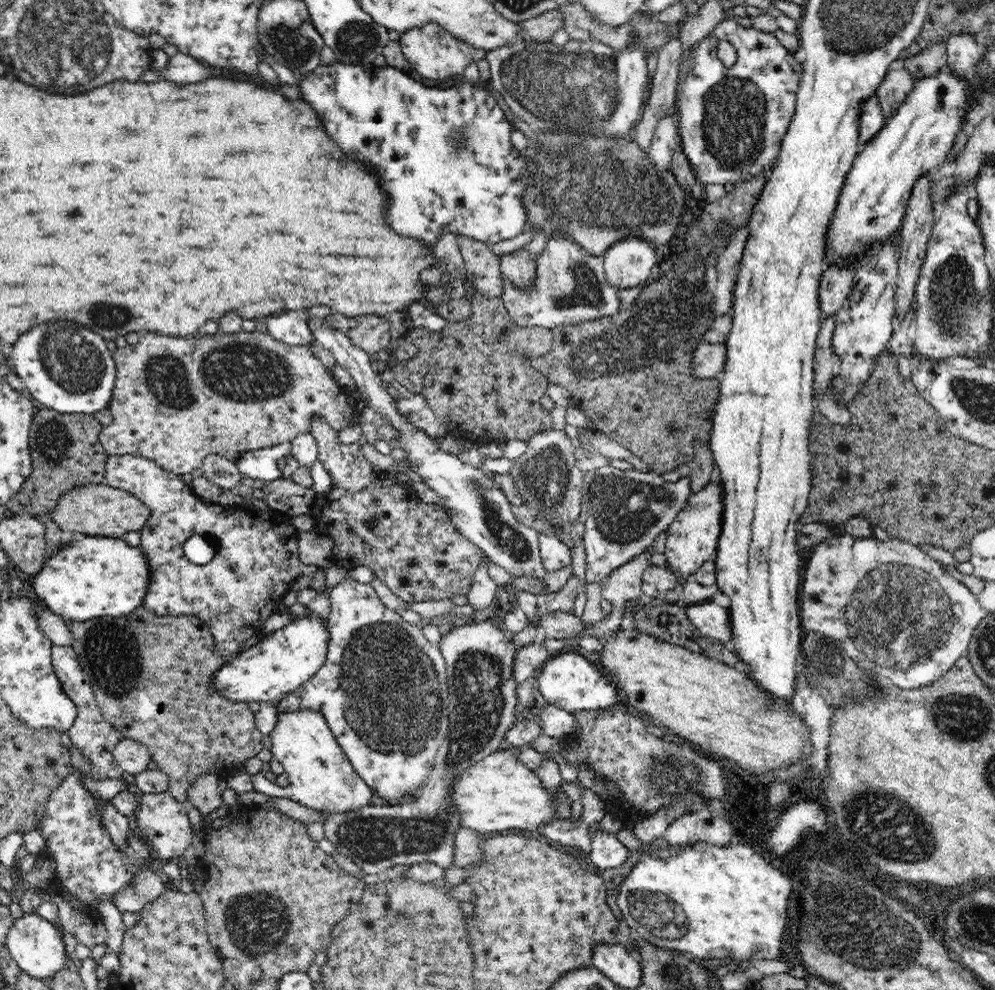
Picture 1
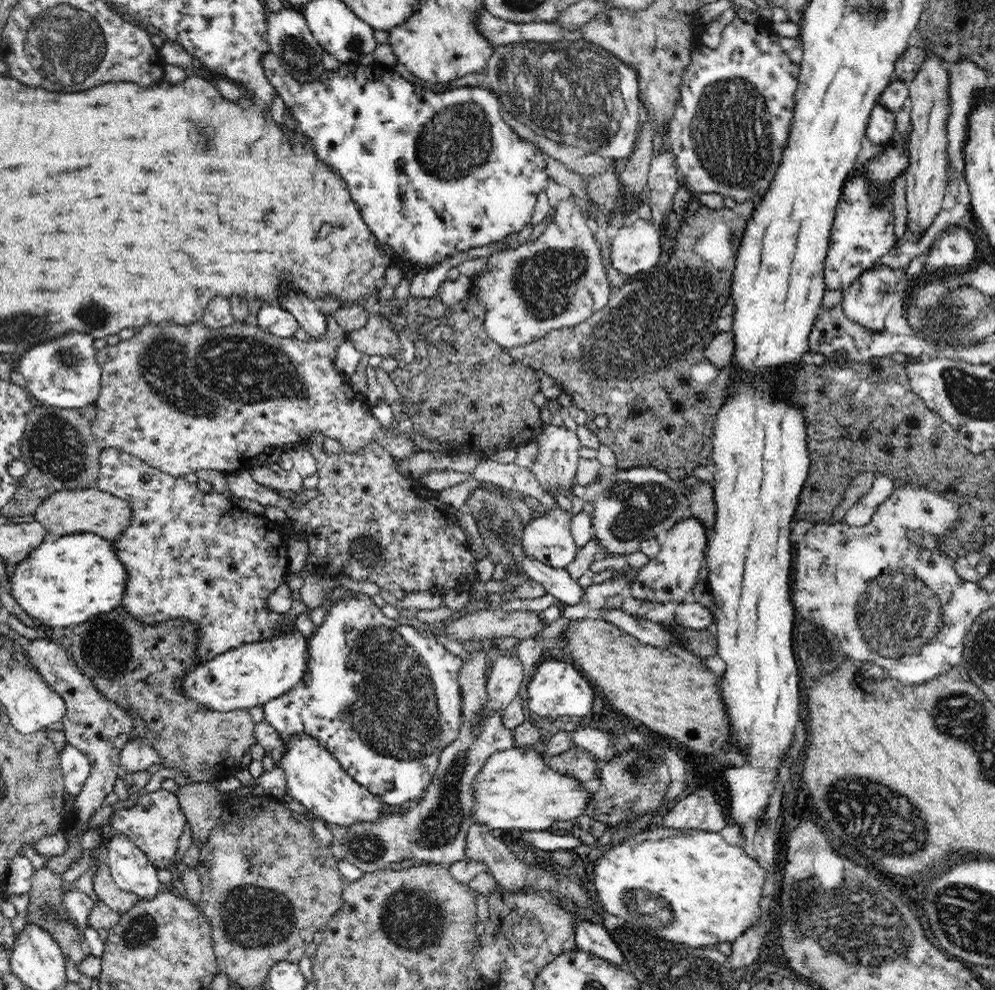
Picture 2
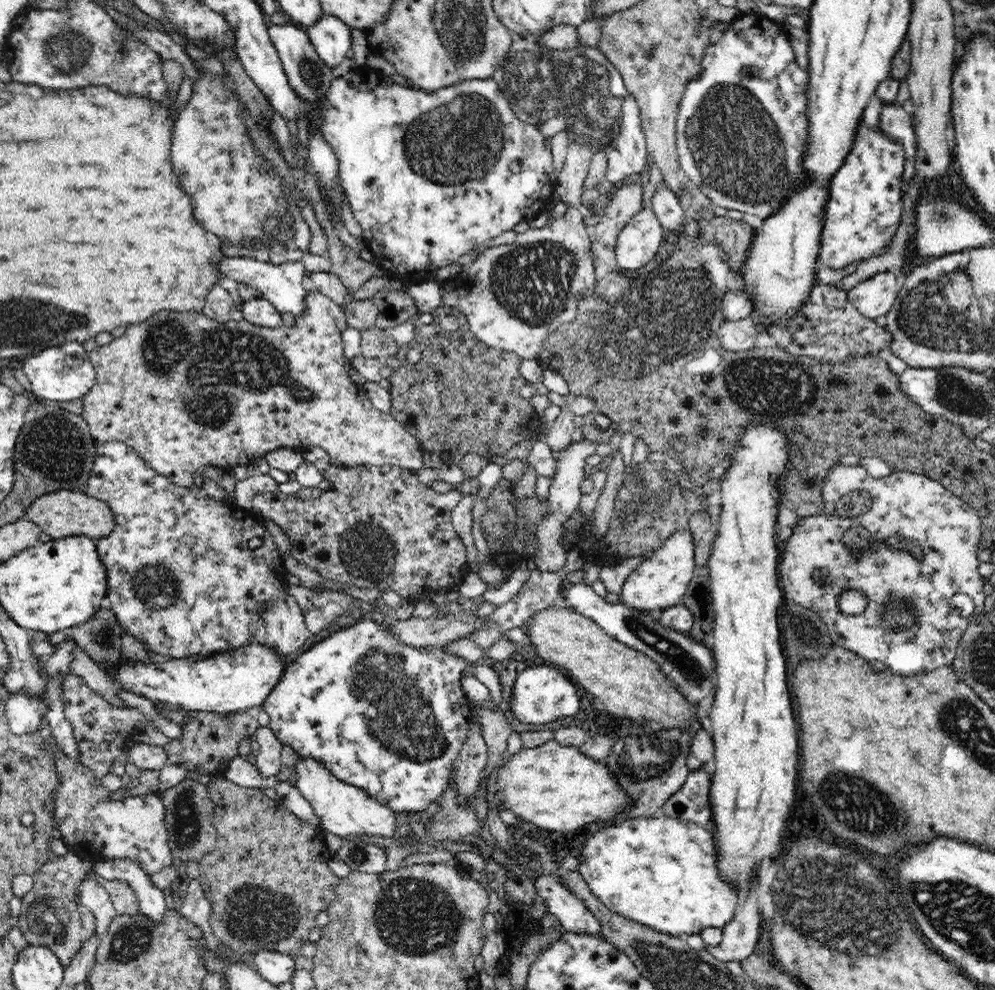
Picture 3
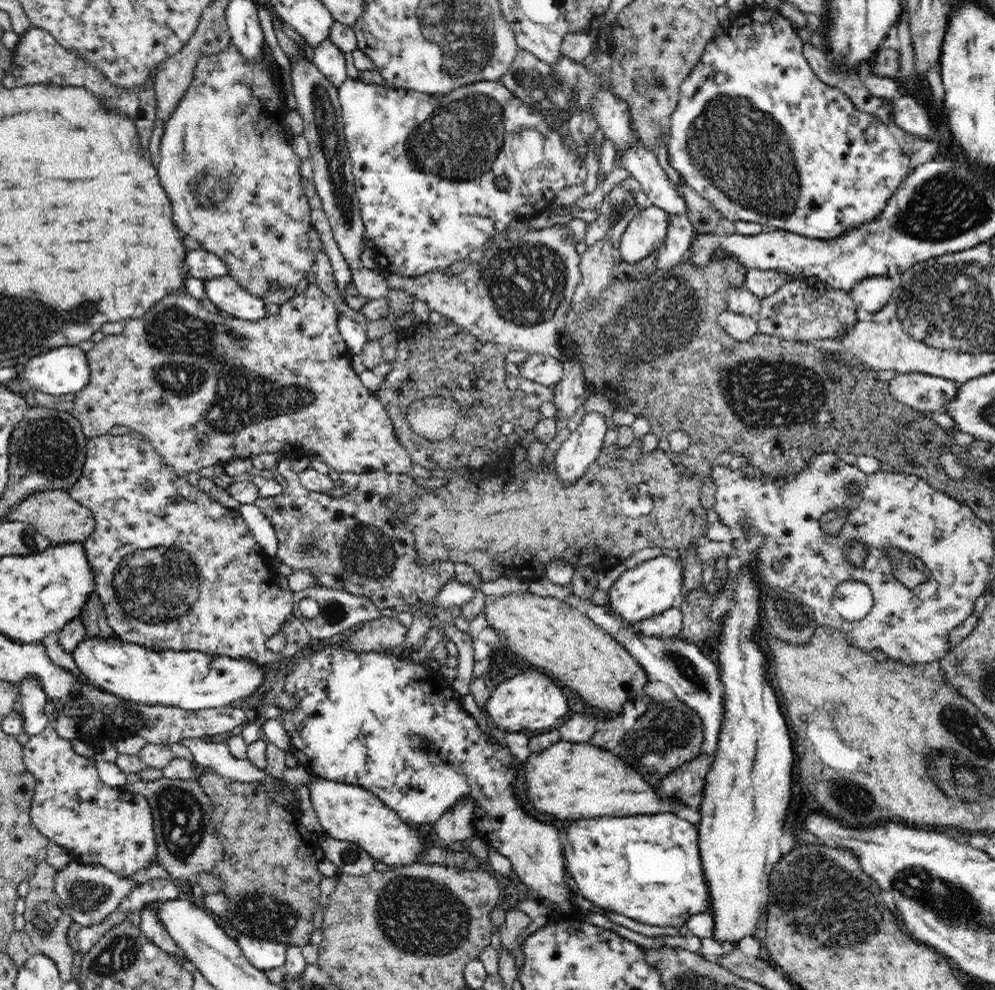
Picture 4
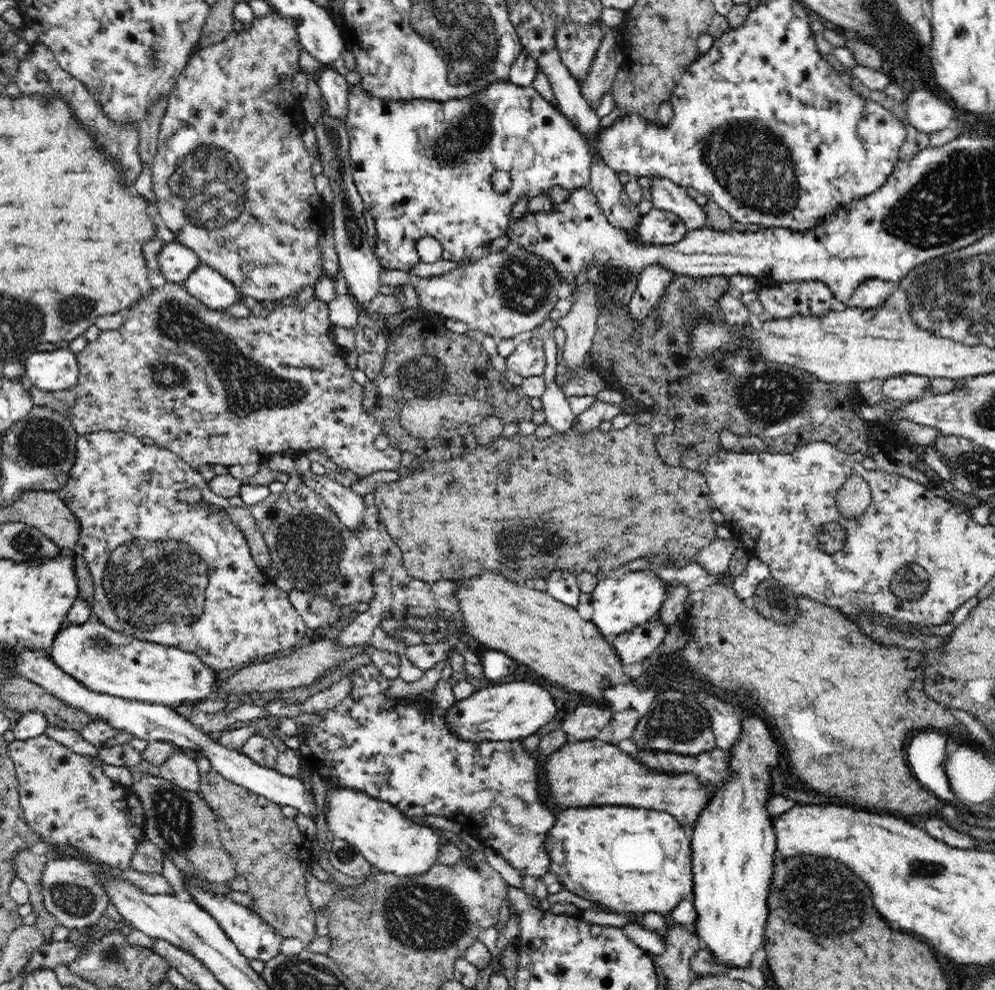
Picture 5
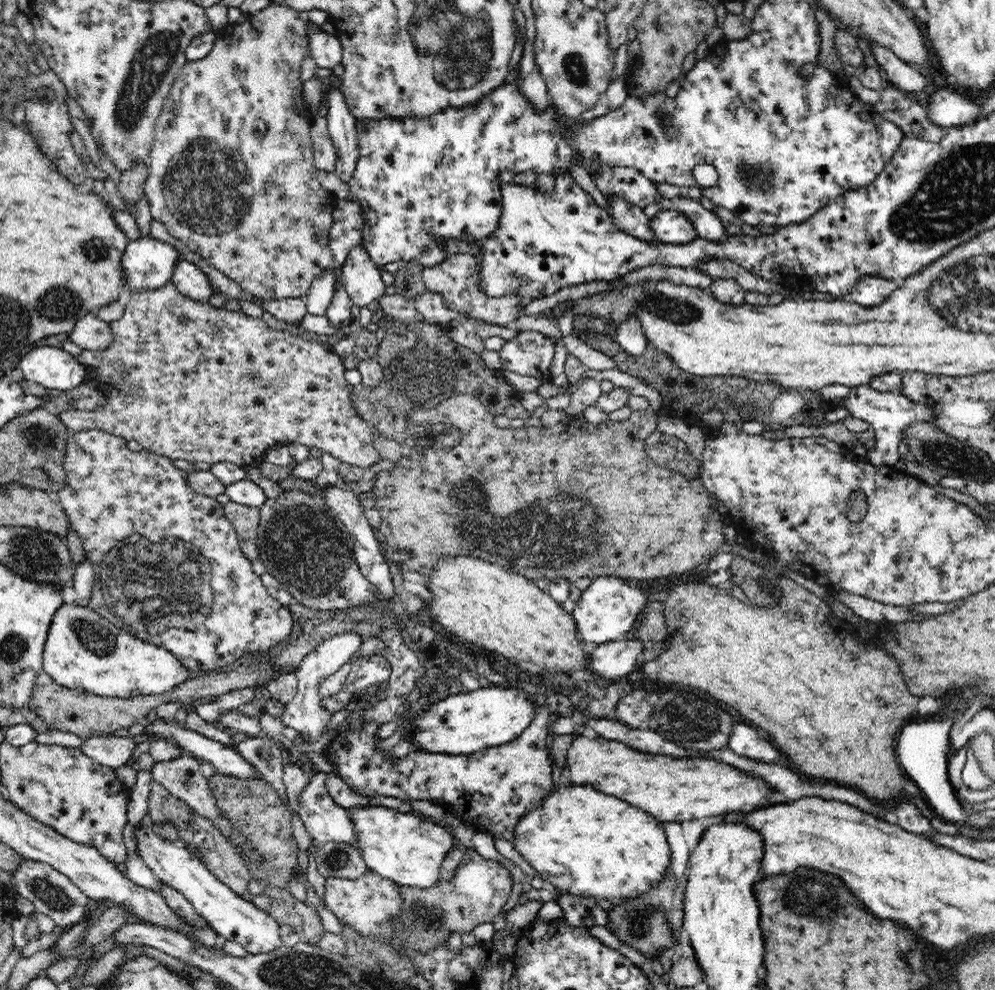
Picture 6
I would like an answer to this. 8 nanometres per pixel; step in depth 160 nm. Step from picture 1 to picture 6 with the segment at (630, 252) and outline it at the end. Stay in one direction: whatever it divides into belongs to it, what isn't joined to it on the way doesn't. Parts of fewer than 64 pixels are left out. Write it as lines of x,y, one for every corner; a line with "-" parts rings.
677,209
660,210
649,220
649,230
666,244
686,244
698,237
692,223

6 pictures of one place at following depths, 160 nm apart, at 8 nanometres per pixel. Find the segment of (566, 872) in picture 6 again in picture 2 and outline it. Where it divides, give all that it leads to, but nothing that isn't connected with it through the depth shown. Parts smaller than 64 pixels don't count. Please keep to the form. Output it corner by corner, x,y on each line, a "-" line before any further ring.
668,827
648,829
624,839
603,855
591,855
594,861
594,890
603,908
646,932
673,943
692,948
714,948
720,942
734,942
736,936
754,922
762,922
760,900
764,870
740,845
728,844
718,832

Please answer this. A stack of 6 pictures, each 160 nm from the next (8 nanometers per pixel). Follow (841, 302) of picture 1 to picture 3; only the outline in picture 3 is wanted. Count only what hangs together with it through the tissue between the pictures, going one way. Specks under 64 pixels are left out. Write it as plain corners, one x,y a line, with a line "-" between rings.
865,121
859,124
847,162
831,180
826,222
820,243
822,264
835,269
844,268
852,262
866,262
888,252
892,236
901,220
905,163
902,144
885,135
879,126
869,128

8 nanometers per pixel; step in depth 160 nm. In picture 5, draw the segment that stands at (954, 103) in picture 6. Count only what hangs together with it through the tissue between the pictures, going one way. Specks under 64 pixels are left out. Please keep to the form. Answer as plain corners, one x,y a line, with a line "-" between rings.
918,90
910,94
906,113
910,127
929,135
952,127
957,119
952,106
928,90

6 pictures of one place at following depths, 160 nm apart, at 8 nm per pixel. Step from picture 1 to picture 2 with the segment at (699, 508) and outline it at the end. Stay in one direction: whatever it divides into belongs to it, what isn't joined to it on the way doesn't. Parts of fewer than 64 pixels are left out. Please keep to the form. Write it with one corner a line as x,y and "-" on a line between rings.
686,516
682,521
668,531
666,542
662,542
661,549
655,559
650,559
637,572
636,580
629,586
629,592
638,600
648,602
681,603
686,592
692,590
698,581
700,562
706,558
708,548
708,530
699,518

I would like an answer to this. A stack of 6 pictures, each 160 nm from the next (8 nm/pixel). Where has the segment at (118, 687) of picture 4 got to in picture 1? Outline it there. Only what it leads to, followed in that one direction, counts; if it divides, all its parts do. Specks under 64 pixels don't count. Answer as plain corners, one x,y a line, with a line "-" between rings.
305,613
304,618
294,619
292,624
268,634
262,635
261,641
248,650
238,653
232,662
220,668
214,674
214,685
220,689
224,697
232,701
243,702
276,702
284,695
294,692
300,688
311,676
314,676
323,666
328,654
328,644
330,642
330,627
328,622
324,624
322,618
318,618
319,613

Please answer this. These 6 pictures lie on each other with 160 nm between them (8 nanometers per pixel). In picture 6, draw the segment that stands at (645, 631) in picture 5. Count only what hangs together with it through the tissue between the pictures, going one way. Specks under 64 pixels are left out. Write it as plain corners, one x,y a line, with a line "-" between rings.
636,640
626,642
608,642
594,645
591,652
591,672
600,678
618,678
627,676
634,669
638,654
644,652
642,644

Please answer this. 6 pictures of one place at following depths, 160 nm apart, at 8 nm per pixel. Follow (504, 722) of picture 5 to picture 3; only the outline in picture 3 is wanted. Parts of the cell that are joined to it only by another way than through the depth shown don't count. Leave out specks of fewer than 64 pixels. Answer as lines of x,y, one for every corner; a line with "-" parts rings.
538,666
538,668
526,668
517,675
512,688
510,700
510,712
524,724
548,724
564,716
574,716
580,710
580,696
577,686
570,684
566,676
562,676
556,666

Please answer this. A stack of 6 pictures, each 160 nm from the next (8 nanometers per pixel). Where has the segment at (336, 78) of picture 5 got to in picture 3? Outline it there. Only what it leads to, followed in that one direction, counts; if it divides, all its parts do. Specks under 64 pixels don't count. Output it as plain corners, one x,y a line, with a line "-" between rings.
322,13
310,28
306,29
316,53
326,67
336,68
352,53
352,26
332,13

